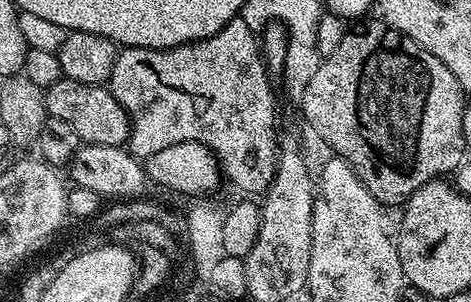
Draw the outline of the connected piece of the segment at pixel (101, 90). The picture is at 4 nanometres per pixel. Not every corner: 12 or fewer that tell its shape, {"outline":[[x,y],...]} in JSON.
{"outline":[[59,78],[46,113],[79,143],[122,146],[126,109],[105,86]]}

